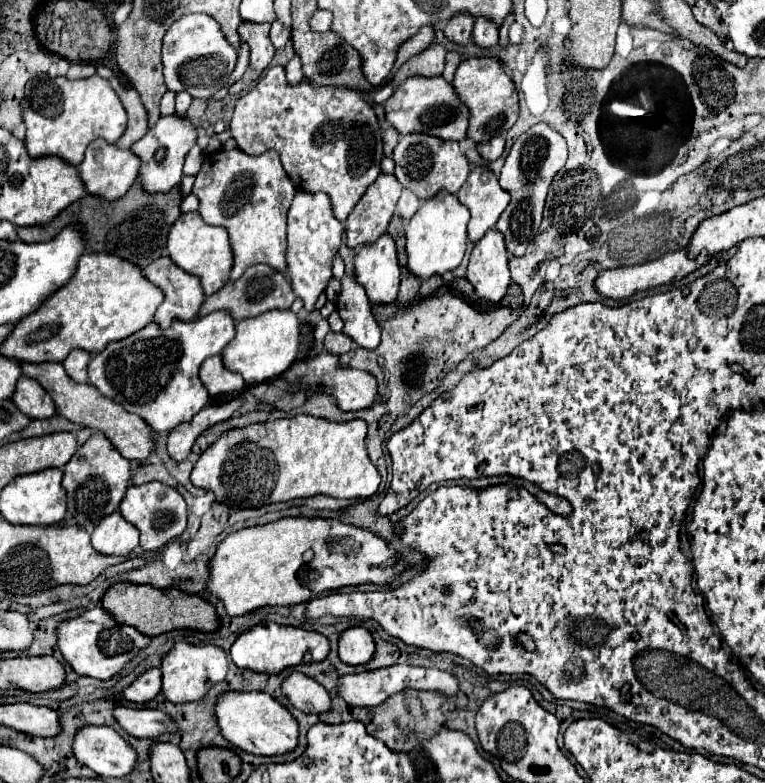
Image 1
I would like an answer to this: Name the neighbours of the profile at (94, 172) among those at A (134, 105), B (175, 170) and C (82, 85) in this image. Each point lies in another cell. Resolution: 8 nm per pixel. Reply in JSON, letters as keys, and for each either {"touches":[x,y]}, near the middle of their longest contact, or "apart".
{"A":{"touches":[121,147]},"B":{"touches":[139,159]},"C":{"touches":[90,143]}}

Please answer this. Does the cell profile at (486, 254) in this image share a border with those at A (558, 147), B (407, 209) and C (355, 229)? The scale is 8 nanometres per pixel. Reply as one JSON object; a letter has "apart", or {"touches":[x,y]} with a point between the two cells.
{"A":{"touches":[503,239]},"B":"apart","C":"apart"}

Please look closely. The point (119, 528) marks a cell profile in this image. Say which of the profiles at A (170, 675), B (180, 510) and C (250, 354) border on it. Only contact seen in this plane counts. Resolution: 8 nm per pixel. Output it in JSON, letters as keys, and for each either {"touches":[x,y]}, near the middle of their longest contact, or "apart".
{"A":"apart","B":{"touches":[132,524]},"C":"apart"}

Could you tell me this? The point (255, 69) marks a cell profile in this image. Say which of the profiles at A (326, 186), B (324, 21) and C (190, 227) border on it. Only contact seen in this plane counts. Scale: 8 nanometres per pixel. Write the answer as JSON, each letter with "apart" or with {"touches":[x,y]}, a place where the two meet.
{"A":{"touches":[254,83]},"B":"apart","C":"apart"}

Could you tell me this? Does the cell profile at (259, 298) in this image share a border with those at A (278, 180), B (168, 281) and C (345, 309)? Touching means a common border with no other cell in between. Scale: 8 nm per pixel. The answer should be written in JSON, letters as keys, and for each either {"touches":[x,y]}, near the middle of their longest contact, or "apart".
{"A":{"touches":[259,263]},"B":{"touches":[201,306]},"C":"apart"}

